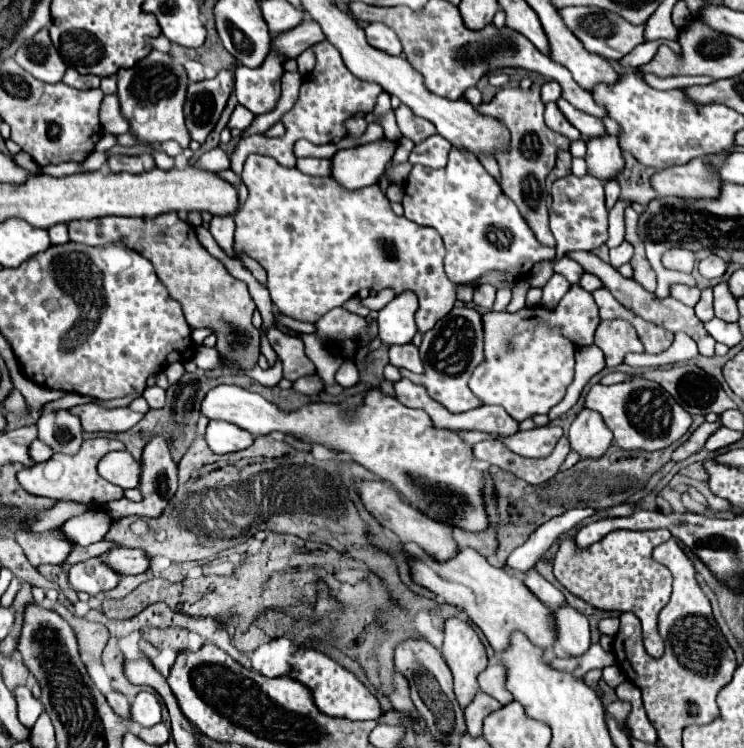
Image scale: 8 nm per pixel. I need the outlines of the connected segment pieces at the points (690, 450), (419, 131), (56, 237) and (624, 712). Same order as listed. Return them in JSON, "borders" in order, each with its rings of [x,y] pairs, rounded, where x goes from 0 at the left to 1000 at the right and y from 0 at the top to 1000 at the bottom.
{"borders":[[[[945,564],[945,567],[926,583],[923,591],[918,591],[915,596],[907,599],[907,604],[902,607],[902,615],[905,615],[905,618],[913,618],[913,615],[923,612],[926,607],[934,607],[937,602],[942,602],[945,594],[948,594],[948,588],[950,588],[950,583],[953,583],[956,578],[961,578],[966,570],[969,570],[966,564],[958,564],[958,567]]],[[[544,139],[531,144],[531,158],[534,158],[534,168],[536,168],[539,179],[544,184],[555,187],[558,193],[566,193],[566,187],[571,187],[574,182],[582,182],[587,176],[587,171],[582,171],[582,166],[577,166],[577,160],[555,155],[555,150],[550,150],[550,144],[544,144]]],[[[79,299],[79,302],[71,302],[71,305],[66,305],[63,307],[66,310],[66,318],[69,318],[69,324],[74,326],[87,326],[87,324],[93,324],[93,316],[90,316],[90,299]]],[[[829,936],[829,939],[824,939],[824,941],[819,941],[816,947],[816,955],[821,955],[832,968],[837,968],[840,963],[843,963],[843,957],[845,957],[845,949],[848,949],[848,944],[843,941],[843,939],[835,939],[835,936]]]]}

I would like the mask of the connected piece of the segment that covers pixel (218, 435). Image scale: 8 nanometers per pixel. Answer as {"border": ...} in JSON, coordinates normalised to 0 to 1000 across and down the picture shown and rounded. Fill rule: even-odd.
{"border":[[[286,561],[278,567],[276,588],[289,607],[308,607],[308,604],[329,602],[332,596],[337,596],[340,580],[329,578],[327,572],[319,572],[316,567]]]}

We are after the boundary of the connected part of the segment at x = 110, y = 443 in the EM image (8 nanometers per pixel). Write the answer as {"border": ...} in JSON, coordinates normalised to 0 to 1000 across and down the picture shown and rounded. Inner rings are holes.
{"border":[[[120,586],[112,591],[109,602],[101,610],[71,607],[63,618],[34,623],[23,631],[26,647],[50,663],[63,663],[71,668],[101,668],[101,671],[147,671],[165,663],[165,652],[147,647],[130,634],[130,618],[149,602],[168,602],[168,594],[155,586]]]}

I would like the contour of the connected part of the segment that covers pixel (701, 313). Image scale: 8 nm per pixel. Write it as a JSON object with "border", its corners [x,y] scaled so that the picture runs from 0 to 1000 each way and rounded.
{"border":[[[956,385],[942,388],[942,398],[940,398],[940,404],[934,406],[934,420],[937,420],[945,430],[956,428],[956,422],[958,422],[958,414],[956,414]]]}

